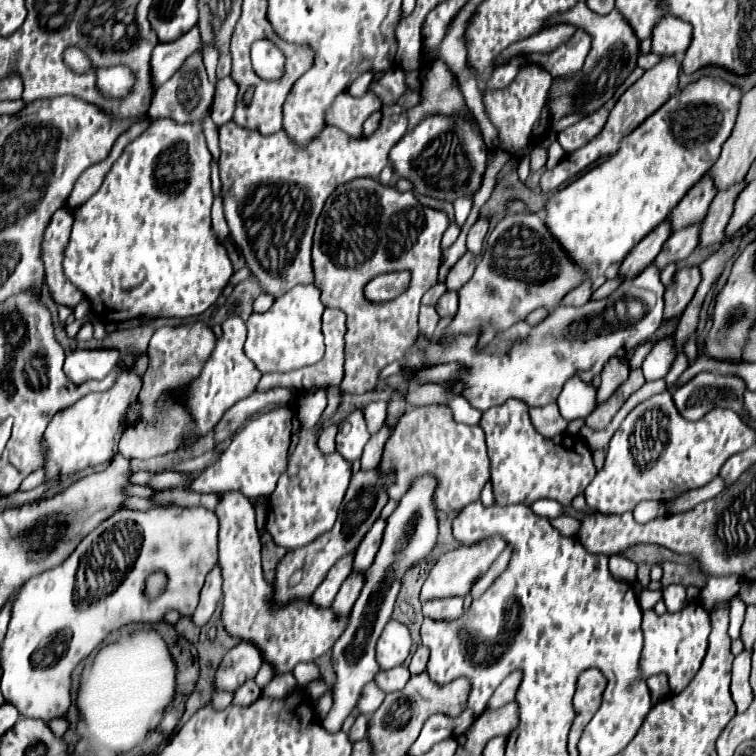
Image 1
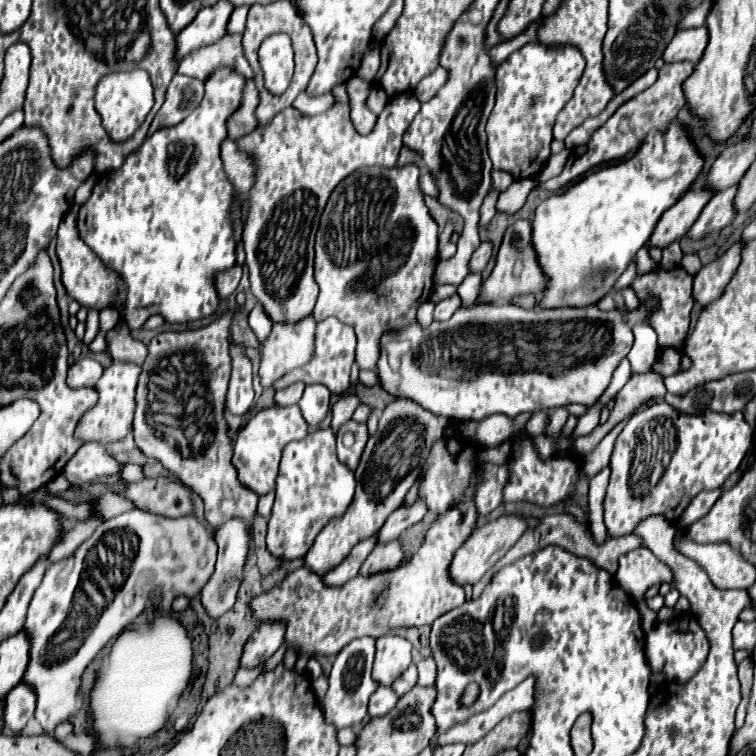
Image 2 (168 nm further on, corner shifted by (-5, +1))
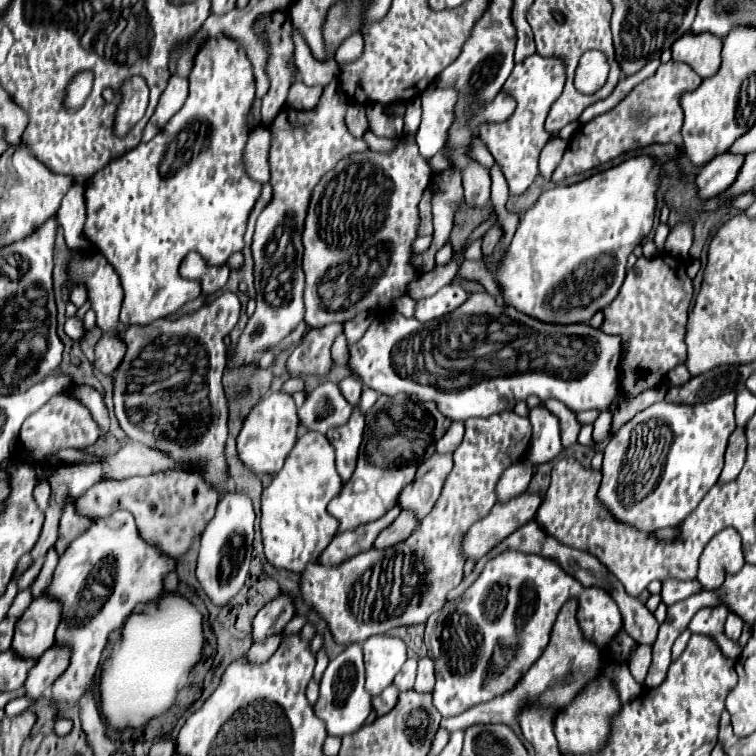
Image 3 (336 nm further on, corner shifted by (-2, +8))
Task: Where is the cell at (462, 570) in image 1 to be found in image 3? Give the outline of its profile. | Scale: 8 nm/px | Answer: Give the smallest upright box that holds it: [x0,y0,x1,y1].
[463,493,541,559]

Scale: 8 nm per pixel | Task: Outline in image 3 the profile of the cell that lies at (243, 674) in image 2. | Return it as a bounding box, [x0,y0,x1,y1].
[245,635,281,663]

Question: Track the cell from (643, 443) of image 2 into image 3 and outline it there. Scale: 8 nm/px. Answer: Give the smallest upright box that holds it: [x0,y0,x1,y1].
[599,391,735,531]

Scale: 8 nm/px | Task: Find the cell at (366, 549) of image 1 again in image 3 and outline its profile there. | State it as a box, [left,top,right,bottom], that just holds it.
[397,453,453,521]

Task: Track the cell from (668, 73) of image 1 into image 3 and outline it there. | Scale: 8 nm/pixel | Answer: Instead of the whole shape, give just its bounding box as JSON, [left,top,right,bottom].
[551,61,701,183]

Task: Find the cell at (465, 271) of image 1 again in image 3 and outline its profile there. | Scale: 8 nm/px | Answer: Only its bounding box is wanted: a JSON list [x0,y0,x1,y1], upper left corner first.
[481,225,501,255]

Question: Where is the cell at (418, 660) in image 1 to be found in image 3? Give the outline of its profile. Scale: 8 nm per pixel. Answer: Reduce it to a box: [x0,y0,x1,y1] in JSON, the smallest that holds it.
[415,657,435,691]

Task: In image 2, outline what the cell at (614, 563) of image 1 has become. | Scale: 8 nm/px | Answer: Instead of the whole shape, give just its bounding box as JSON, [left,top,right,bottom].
[588,468,610,544]

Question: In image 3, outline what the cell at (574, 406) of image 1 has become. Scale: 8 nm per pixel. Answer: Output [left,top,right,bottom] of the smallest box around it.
[527,405,565,465]

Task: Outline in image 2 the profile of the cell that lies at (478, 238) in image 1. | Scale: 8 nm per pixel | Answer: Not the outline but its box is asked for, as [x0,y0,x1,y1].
[480,188,498,226]

